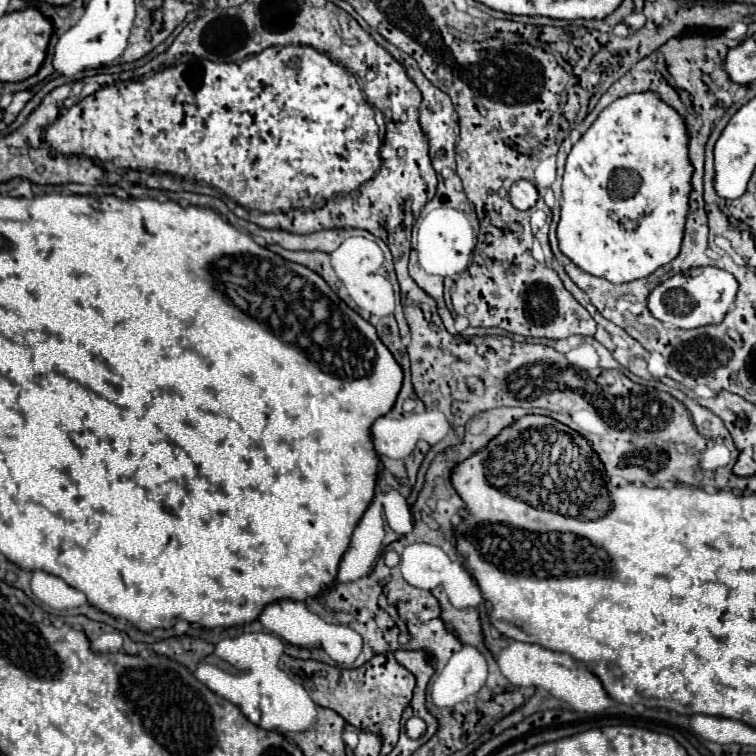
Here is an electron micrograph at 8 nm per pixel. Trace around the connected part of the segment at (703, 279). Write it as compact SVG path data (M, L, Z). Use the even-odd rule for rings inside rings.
M697 267L693 271L673 275L671 279L659 283L649 293L647 307L651 315L663 323L669 323L679 329L695 329L703 325L719 323L733 305L735 295L737 295L737 281L731 273L719 267Z

